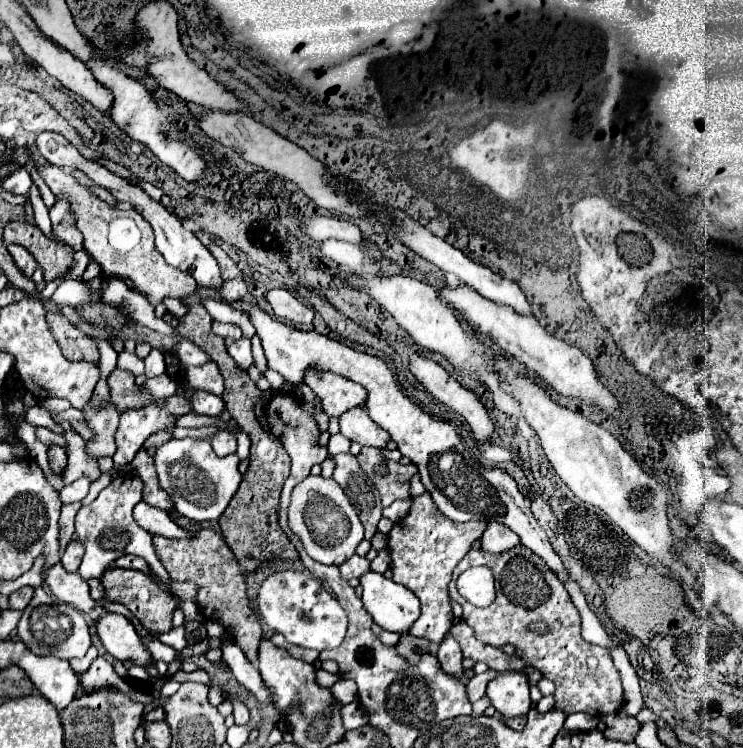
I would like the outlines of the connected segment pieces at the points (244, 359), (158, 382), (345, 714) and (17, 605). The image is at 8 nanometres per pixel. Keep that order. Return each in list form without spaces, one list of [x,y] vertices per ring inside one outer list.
[[[242,338],[242,340],[236,340],[228,346],[228,354],[236,360],[236,364],[242,368],[242,370],[248,370],[254,366],[254,356],[252,356],[252,350],[250,350],[250,340],[248,338]]]
[[[162,374],[162,376],[156,376],[156,378],[150,378],[150,380],[146,380],[144,382],[144,386],[150,390],[150,394],[154,396],[154,398],[168,398],[168,396],[172,396],[174,392],[176,392],[176,382],[168,376],[168,374]]]
[[[350,702],[350,704],[346,704],[342,708],[342,720],[344,720],[344,728],[346,730],[356,730],[356,728],[368,724],[368,714],[364,712],[362,704]]]
[[[22,586],[20,590],[12,592],[12,594],[8,596],[10,608],[14,608],[14,610],[24,610],[24,608],[28,606],[32,594],[34,594],[34,588],[32,588],[32,586]]]

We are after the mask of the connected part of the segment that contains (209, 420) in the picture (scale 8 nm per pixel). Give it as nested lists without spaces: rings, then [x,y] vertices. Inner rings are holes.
[[[194,412],[179,417],[176,422],[176,426],[185,428],[200,428],[210,425],[217,425],[221,427],[222,430],[226,430],[226,423],[219,418],[198,415]]]

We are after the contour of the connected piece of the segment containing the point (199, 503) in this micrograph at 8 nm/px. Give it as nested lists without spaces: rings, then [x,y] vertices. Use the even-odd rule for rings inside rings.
[[[168,440],[156,450],[156,472],[160,488],[170,496],[174,508],[190,520],[218,520],[240,486],[242,474],[238,472],[238,456],[216,456],[208,440]]]

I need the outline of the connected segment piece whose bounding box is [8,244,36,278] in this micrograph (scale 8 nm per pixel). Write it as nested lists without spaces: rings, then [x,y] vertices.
[[[10,244],[8,246],[8,252],[14,258],[14,262],[18,264],[18,268],[30,278],[32,272],[36,270],[36,258],[28,250],[24,250],[22,246],[18,246],[18,244]]]

